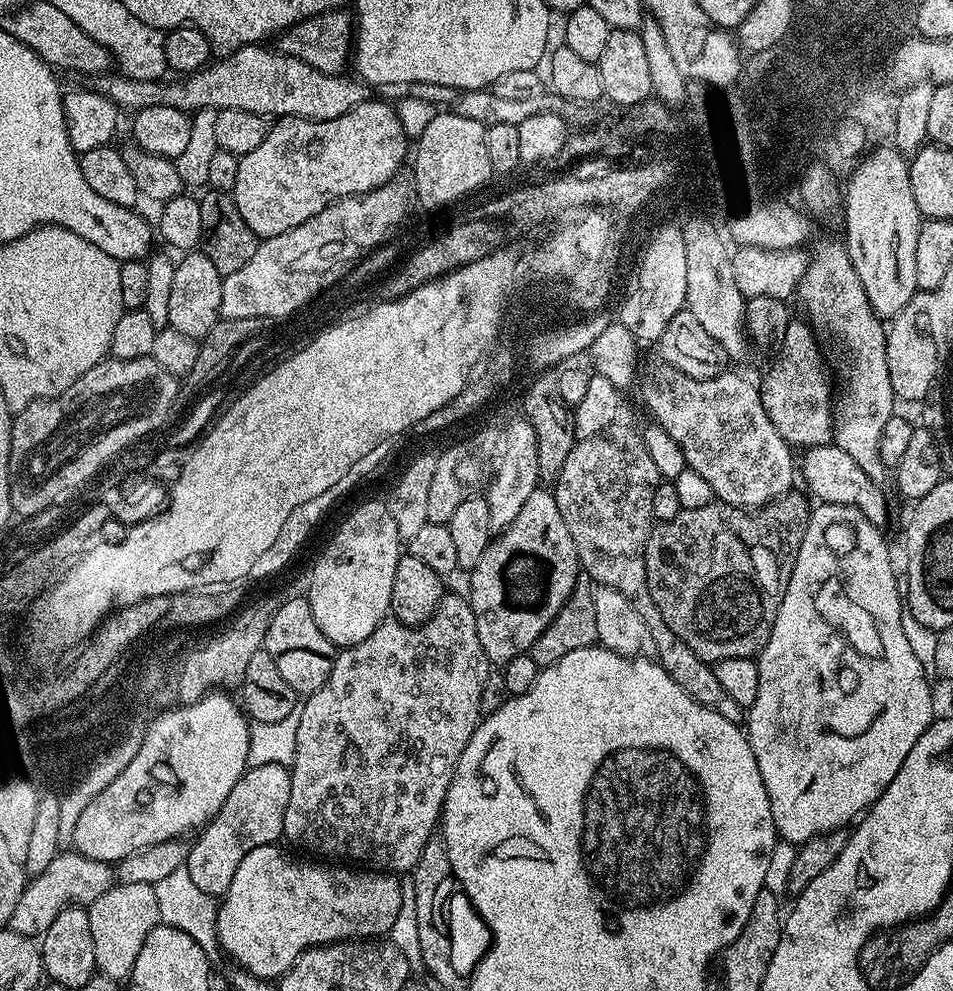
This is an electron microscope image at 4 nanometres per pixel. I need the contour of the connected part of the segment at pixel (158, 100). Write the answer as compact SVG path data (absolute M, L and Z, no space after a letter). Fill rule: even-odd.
M247 44L245 48L239 48L234 52L234 54L230 54L229 57L222 57L217 59L215 62L209 63L207 66L201 68L199 72L185 75L183 78L172 78L176 80L170 81L169 84L164 84L165 82L161 82L160 80L135 80L134 78L130 78L129 76L125 76L123 74L117 74L117 76L112 76L113 74L101 74L95 77L94 88L95 91L101 92L104 96L108 96L110 98L110 102L114 102L117 108L121 110L127 110L127 108L132 108L131 110L139 110L161 104L162 106L174 106L178 110L182 110L183 112L187 112L189 114L194 114L203 108L215 108L217 110L250 110L254 114L269 118L300 116L303 120L329 120L330 118L338 118L342 114L346 114L350 110L354 110L354 106L361 104L363 100L369 99L369 85L365 84L364 81L359 78L353 78L351 75L348 77L348 74L341 74L338 76L322 74L322 70L314 70L314 66L306 66L306 62L302 62L298 58L287 56L287 54L279 50L273 50L273 52L271 52L270 49L264 47L268 46L261 46L260 44Z

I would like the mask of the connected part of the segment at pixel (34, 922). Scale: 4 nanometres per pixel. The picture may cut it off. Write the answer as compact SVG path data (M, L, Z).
M60 850L42 874L31 877L25 883L22 898L18 898L18 906L14 906L9 929L23 936L42 936L63 908L92 904L102 898L113 883L114 872L109 861L91 860L75 850Z

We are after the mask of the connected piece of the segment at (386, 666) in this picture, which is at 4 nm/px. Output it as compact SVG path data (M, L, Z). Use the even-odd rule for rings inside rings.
M446 594L436 608L435 614L425 624L403 624L398 619L383 620L370 634L370 638L362 638L349 648L337 651L336 661L330 670L330 678L316 692L307 693L305 702L299 709L298 742L296 743L296 757L293 758L290 771L290 802L286 806L284 815L283 839L297 844L306 851L316 851L320 858L327 858L332 862L351 862L356 866L371 866L376 870L383 870L389 874L411 873L416 867L422 850L427 848L433 839L432 831L437 831L440 817L444 811L446 790L454 778L454 770L458 766L458 758L462 758L462 750L466 750L466 742L474 734L474 730L482 719L480 703L482 702L482 686L486 686L486 678L490 671L490 661L482 650L482 642L478 642L478 630L474 622L474 610L467 599L460 596Z

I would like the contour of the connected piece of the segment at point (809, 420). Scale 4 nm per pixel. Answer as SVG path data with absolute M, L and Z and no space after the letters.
M789 319L786 338L782 338L780 347L774 352L776 361L769 366L758 387L762 406L778 433L793 449L807 450L833 443L834 384L828 381L830 368L824 365L824 352L820 349L817 333L811 324L800 320Z

